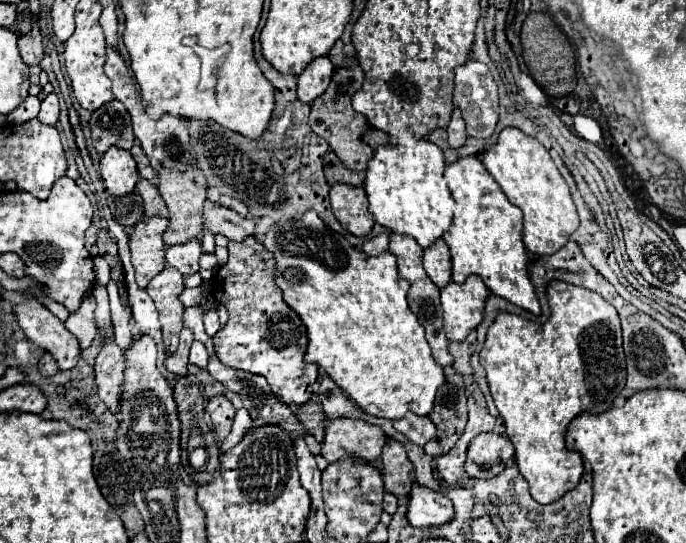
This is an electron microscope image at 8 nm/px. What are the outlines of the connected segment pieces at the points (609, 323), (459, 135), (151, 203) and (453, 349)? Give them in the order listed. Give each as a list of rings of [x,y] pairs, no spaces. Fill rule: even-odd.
[[[551,281],[547,285],[547,303],[551,317],[545,325],[523,319],[513,313],[499,311],[487,331],[485,345],[479,353],[487,371],[487,383],[495,407],[505,423],[505,433],[515,447],[515,463],[531,487],[531,495],[539,503],[553,503],[573,489],[583,473],[583,459],[577,451],[565,447],[565,431],[579,413],[603,413],[625,387],[625,357],[621,347],[621,323],[615,307],[597,293],[571,285],[567,281]]]
[[[459,107],[453,109],[453,115],[451,115],[451,121],[449,121],[447,133],[449,133],[449,145],[451,145],[453,149],[457,149],[457,147],[463,145],[467,133],[465,133],[465,121],[463,121],[463,117],[461,117]]]
[[[141,179],[137,183],[137,191],[139,191],[139,195],[143,197],[143,203],[145,203],[145,215],[161,215],[161,217],[167,217],[165,201],[159,195],[159,191],[155,189],[153,183],[149,183],[147,179]]]
[[[471,331],[465,341],[457,343],[457,341],[449,341],[449,353],[453,355],[455,363],[455,371],[461,373],[461,375],[469,375],[471,373],[471,367],[469,367],[469,359],[471,359],[471,353],[475,351],[475,331]]]

